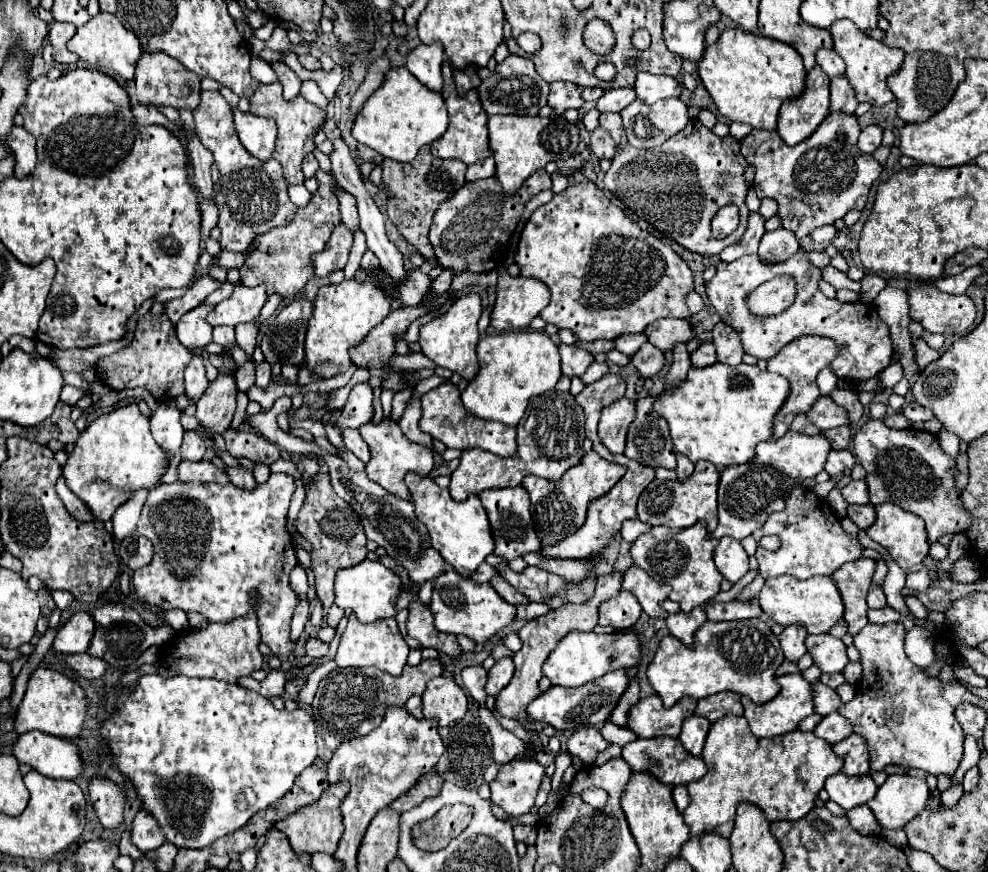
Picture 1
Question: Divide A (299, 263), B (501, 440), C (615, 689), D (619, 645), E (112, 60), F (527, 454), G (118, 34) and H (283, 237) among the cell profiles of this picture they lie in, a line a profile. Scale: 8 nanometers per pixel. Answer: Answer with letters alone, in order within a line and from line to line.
A H
B
C
D
E G
F

